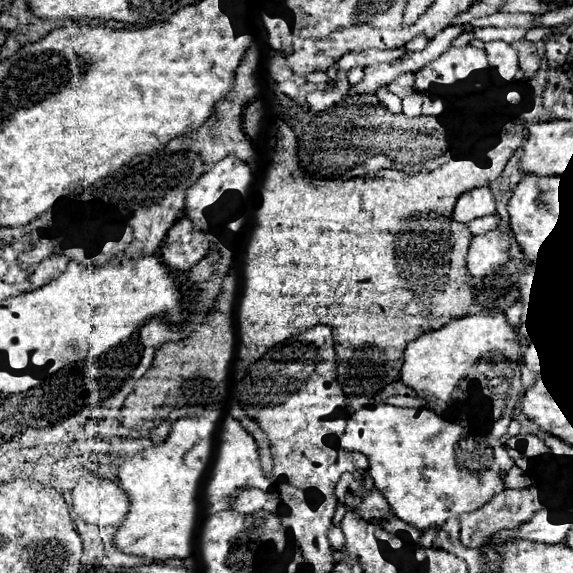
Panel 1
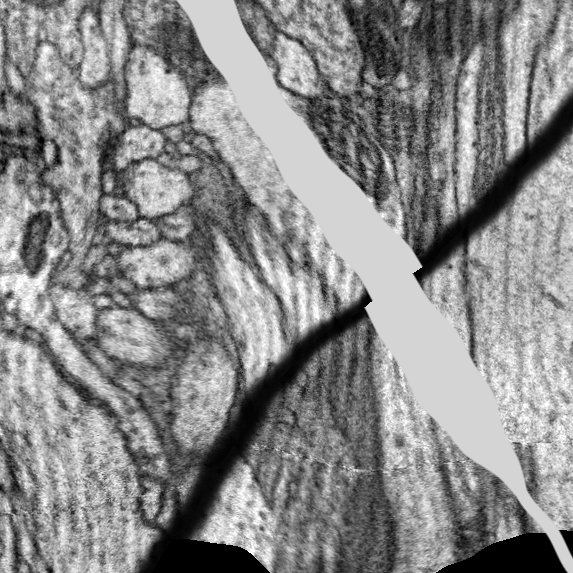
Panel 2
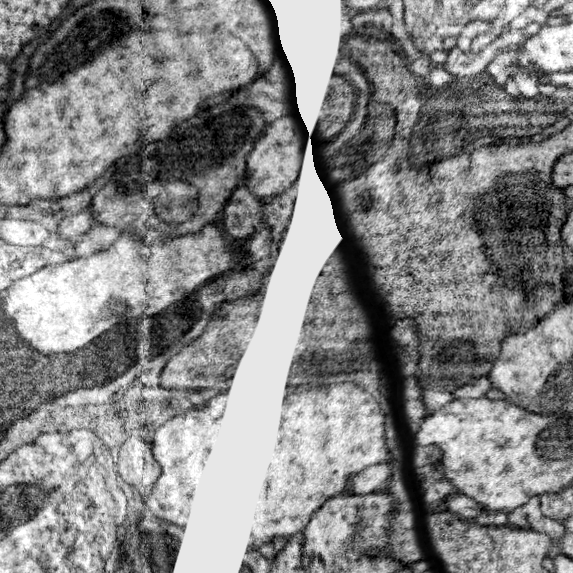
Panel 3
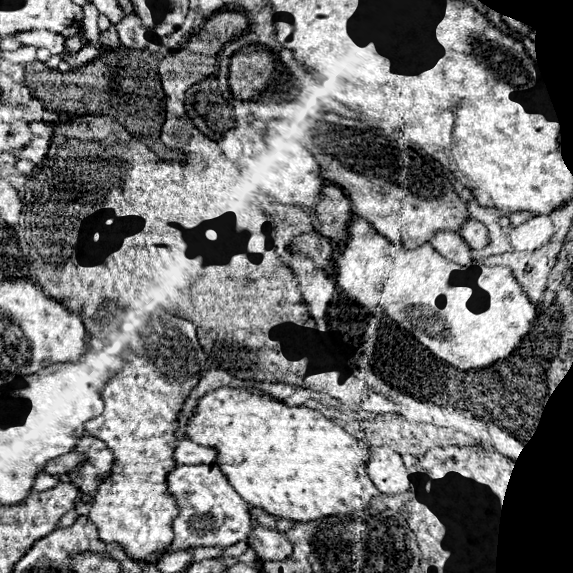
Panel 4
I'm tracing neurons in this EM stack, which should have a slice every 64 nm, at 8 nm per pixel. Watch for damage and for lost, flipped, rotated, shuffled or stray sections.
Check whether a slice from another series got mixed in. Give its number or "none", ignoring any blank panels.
2

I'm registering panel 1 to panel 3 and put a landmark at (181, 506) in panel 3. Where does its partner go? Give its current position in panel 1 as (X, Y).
(154, 542)

